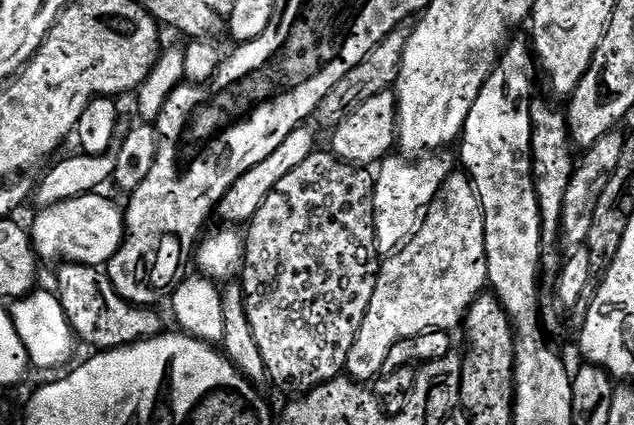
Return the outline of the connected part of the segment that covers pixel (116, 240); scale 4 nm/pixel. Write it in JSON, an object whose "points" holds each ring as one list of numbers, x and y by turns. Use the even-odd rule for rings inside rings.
{"points":[[100,191,94,193,83,193,81,197,66,199,65,201,55,201,52,205,45,205,39,210,40,214,33,219,32,225,30,224,30,232,32,235,32,245,35,247,37,258,39,258,41,262,56,261,55,263,60,263,65,261,74,265,94,265,97,267,107,266,109,259,116,254,118,247,124,242,124,215,121,206,116,206,110,198,103,197,102,194,103,192]]}

